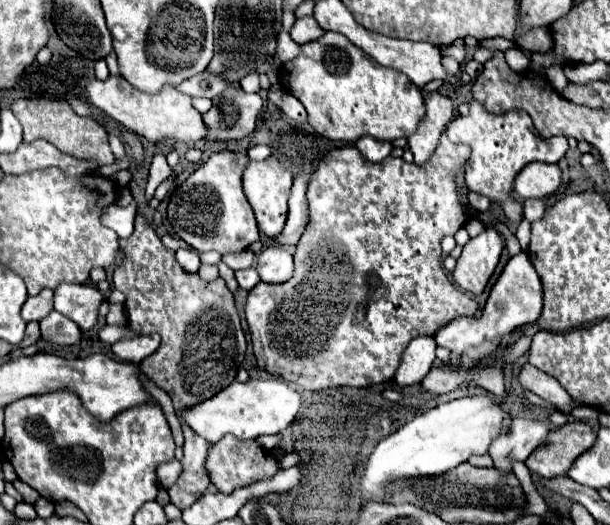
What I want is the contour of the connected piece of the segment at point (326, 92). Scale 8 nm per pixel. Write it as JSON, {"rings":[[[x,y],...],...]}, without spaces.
{"rings":[[[326,31],[318,41],[310,41],[306,45],[302,45],[300,55],[296,59],[288,61],[284,65],[284,69],[280,71],[280,83],[284,85],[286,91],[290,91],[306,107],[308,123],[322,137],[332,139],[332,141],[354,143],[364,135],[370,135],[370,137],[382,139],[382,141],[410,137],[426,113],[420,89],[414,83],[410,83],[410,79],[406,75],[378,65],[372,57],[368,57],[362,49],[358,49],[354,43],[350,43],[340,33]]]}

